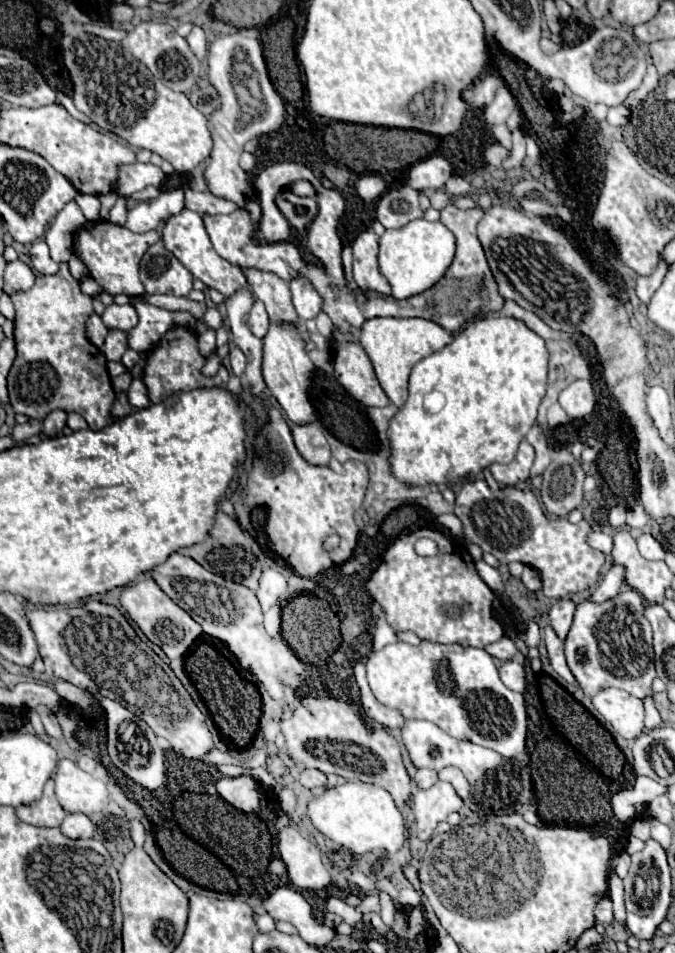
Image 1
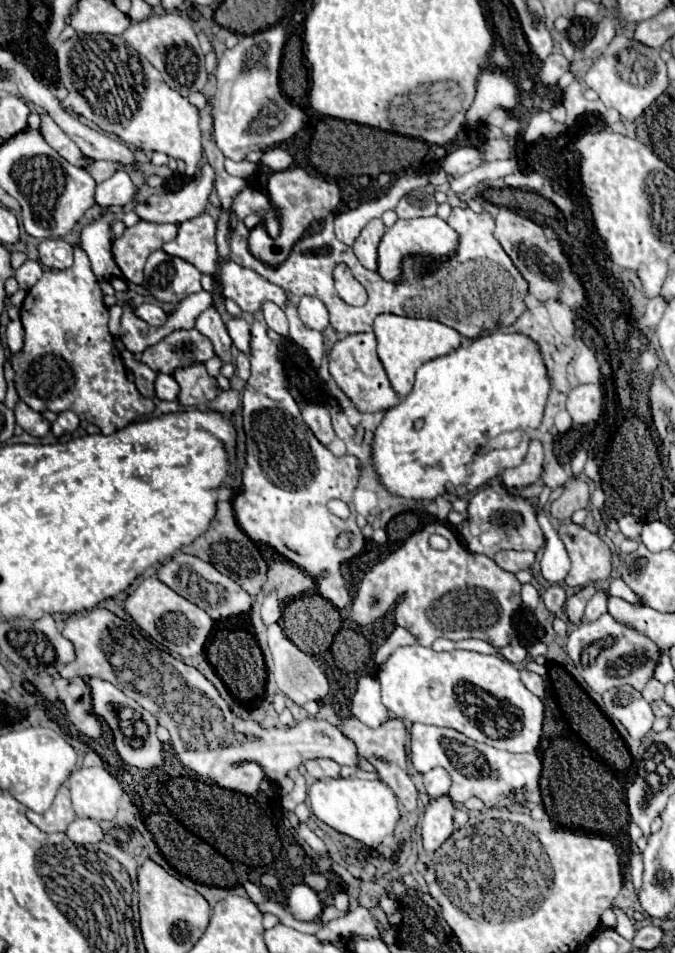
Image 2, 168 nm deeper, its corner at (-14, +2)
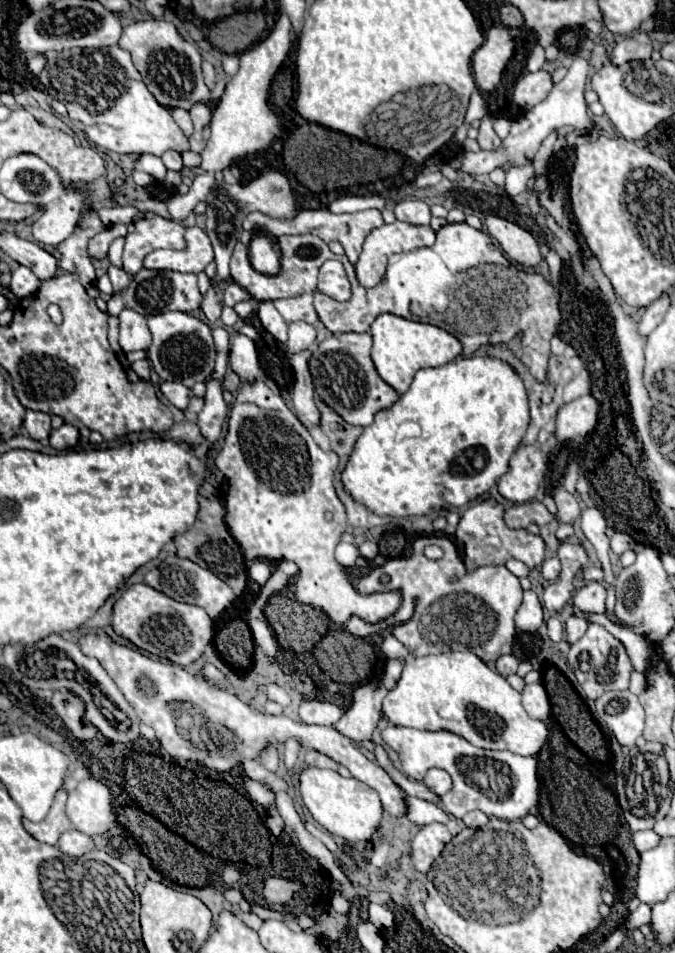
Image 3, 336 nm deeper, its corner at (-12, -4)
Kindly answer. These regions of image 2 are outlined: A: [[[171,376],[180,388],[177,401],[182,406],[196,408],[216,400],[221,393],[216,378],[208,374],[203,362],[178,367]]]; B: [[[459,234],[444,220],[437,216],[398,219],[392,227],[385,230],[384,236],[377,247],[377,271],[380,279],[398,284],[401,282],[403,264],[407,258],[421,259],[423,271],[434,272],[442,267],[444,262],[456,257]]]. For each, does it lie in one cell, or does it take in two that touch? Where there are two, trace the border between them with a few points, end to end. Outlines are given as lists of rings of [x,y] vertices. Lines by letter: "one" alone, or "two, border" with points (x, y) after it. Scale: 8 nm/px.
A: one
B: one

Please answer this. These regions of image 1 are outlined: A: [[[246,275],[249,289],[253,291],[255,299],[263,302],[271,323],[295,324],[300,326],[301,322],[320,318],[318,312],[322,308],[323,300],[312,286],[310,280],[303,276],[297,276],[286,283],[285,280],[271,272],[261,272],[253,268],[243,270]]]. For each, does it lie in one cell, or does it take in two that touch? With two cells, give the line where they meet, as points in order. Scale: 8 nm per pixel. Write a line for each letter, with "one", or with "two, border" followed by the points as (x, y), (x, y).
A: two, border (289, 283), (290, 299), (300, 322)

